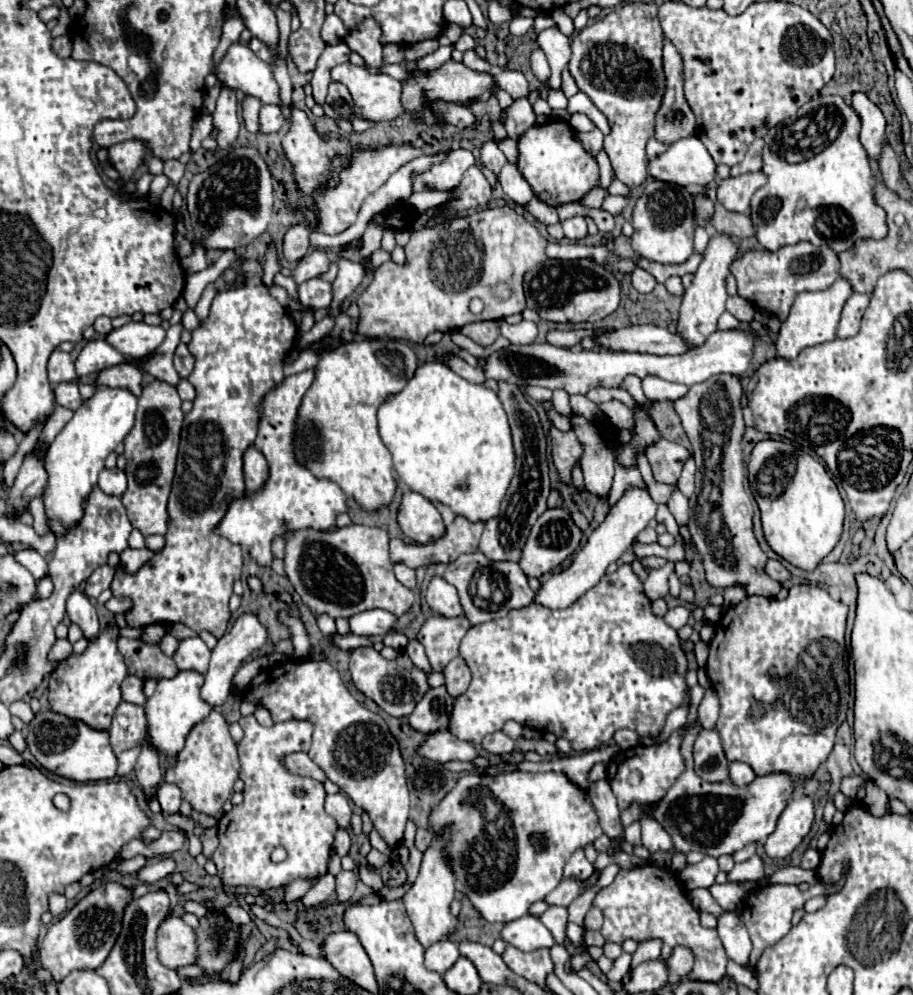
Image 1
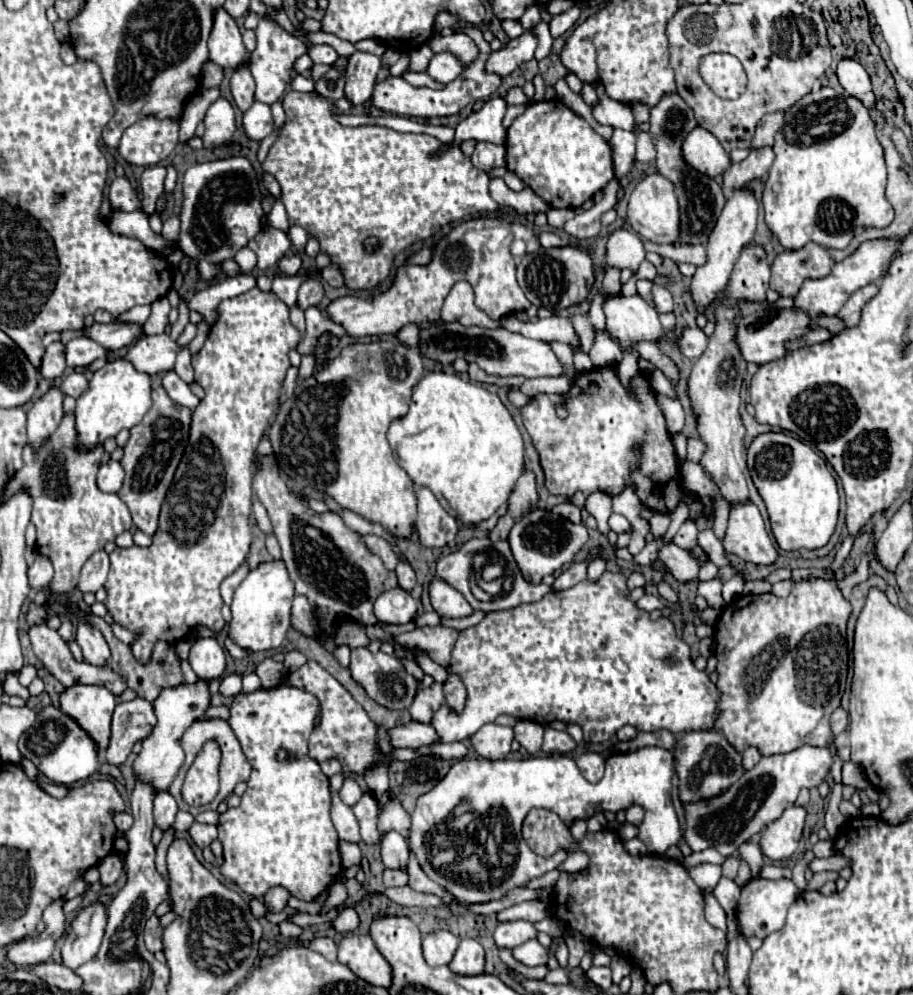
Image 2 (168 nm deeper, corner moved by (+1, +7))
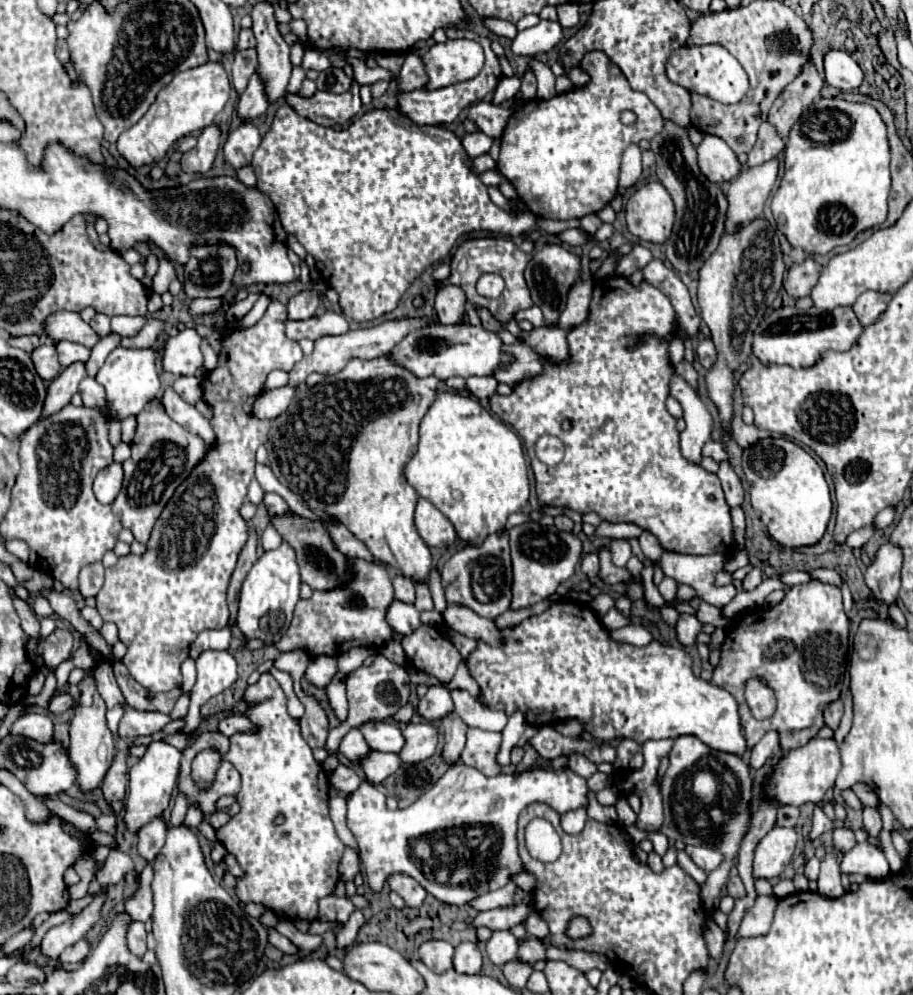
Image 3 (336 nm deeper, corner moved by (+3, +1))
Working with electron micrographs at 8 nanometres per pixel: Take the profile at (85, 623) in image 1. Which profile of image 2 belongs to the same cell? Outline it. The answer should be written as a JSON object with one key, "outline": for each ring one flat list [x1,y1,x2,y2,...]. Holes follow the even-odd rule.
{"outline":[[79,624,75,640,83,650,85,662,95,666,107,666,111,652,107,642,103,640,103,634,97,628,91,628,91,624]]}

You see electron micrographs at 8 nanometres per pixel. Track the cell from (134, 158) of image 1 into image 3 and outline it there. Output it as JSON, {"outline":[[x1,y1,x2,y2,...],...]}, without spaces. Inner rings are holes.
{"outline":[[207,62,199,68,177,74,169,86,165,86,157,100,151,104,147,114,129,130,125,130,117,140,119,154,135,168,149,166,163,160,169,148,191,132,199,132,209,126,215,114,225,106,231,92,229,78,221,66,221,62]]}

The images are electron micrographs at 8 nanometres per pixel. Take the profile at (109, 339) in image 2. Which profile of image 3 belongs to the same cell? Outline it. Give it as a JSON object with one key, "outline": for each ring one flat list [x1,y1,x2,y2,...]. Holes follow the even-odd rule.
{"outline":[[77,312,51,314,45,324,45,334,55,342,69,340,87,348,93,348,99,342,99,334,87,322,83,322]]}

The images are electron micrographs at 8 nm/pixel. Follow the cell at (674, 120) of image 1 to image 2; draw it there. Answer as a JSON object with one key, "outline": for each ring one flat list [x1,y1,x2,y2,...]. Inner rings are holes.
{"outline":[[679,94,663,96,663,100,651,108,649,118,649,136,657,148,657,172,665,176,675,186,675,194,679,200,679,212,681,212,681,224,679,224,679,242,681,244,705,244,723,206,725,206,725,194,723,188,707,176,699,176,697,170,693,170,685,158,681,144,685,136,697,126,697,120,691,112,691,108,685,104,685,100]]}

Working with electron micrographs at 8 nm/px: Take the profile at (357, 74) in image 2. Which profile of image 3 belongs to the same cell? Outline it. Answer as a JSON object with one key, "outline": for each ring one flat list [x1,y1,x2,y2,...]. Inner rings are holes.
{"outline":[[353,80,351,88,345,94,321,94,315,92,311,98,299,98,297,94,287,94,285,100,303,116,309,120,323,124,323,126,335,126,345,124,353,116,361,112,361,98,359,98,361,84]]}

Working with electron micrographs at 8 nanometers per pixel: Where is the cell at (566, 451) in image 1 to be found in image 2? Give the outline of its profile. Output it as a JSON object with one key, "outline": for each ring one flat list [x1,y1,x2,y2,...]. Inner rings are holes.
{"outline":[[607,364,603,368,593,368,589,372,581,372,577,380,573,380,567,394,537,394,519,408,523,426,527,428,533,446,539,452,539,462,545,472,545,486,555,496,573,496,575,492,583,492,589,496,591,492,605,492,609,496,621,494,627,486,633,486,641,504,653,512,673,512,681,502,689,506,691,520,697,520,703,514,703,504,695,494,685,492,681,484,681,468,677,462,677,454,671,442,671,434,665,424,665,416,657,404,655,390,651,388,651,376,645,372,637,372,631,382,625,386,617,378,615,364],[557,404,567,406,567,418,561,420,555,412]]}

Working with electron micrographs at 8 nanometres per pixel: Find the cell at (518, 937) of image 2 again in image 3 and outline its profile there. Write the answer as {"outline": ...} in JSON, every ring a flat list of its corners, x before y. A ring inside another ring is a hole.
{"outline":[[509,930,493,932,491,940,487,942,489,960,497,966,503,966,505,962,517,958,517,946,519,946,519,940]]}

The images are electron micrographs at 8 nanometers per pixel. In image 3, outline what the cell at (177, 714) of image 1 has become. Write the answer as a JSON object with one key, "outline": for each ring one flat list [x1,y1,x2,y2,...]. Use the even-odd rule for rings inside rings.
{"outline":[[155,740,147,746,145,756,129,770,129,794,127,794,127,812,125,812,125,824,131,832,137,832,141,826,145,826,151,818,161,816,165,808,169,806,171,794,177,786,177,772,181,762,181,750,167,744,165,740]]}

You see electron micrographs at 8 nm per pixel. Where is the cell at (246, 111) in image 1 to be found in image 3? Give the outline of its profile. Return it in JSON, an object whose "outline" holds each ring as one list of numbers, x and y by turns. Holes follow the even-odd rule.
{"outline":[[255,48,235,52,235,62,233,62,233,70,231,70,231,84,237,94,243,94,243,90,249,82,249,76,255,72,255,68,257,68]]}

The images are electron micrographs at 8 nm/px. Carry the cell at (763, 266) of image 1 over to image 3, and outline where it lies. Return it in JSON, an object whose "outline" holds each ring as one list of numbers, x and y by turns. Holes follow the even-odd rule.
{"outline":[[809,256,803,264,793,264,787,274,785,274,785,282,783,288,789,296,793,298,801,298,801,296,809,296,811,288,817,284,817,278,821,274,821,266]]}

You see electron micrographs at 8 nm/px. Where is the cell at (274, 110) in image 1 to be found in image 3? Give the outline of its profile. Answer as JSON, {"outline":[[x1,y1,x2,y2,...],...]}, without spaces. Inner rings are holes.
{"outline":[[243,122,237,130,233,130,223,146,225,152,225,160,233,166,233,168,243,168,247,164,251,164,253,152,257,150,257,146,261,144,261,134,259,128,253,122]]}

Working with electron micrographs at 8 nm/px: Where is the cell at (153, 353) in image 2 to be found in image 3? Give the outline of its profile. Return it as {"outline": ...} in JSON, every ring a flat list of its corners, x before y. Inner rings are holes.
{"outline":[[185,328,177,336,167,338,161,356,163,370,175,376,193,376,195,370,203,364,199,344,201,336,193,328]]}

